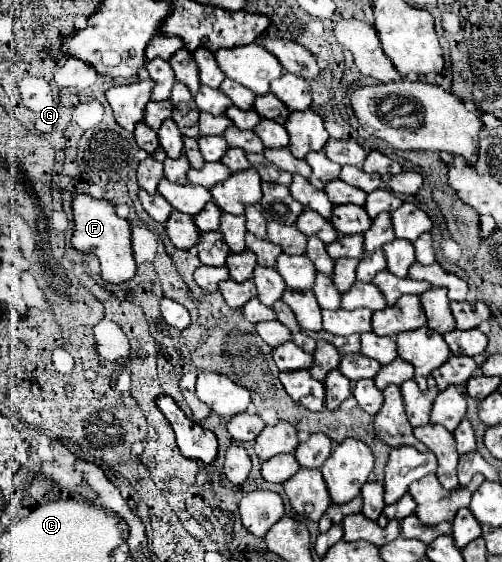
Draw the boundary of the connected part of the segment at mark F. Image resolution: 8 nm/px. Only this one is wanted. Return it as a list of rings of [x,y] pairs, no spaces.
[[[86,193],[74,197],[72,211],[74,211],[74,235],[72,235],[74,249],[90,251],[98,257],[104,281],[122,283],[132,279],[136,273],[136,261],[132,253],[132,229],[128,219],[118,217],[116,207],[106,199],[94,199]]]

